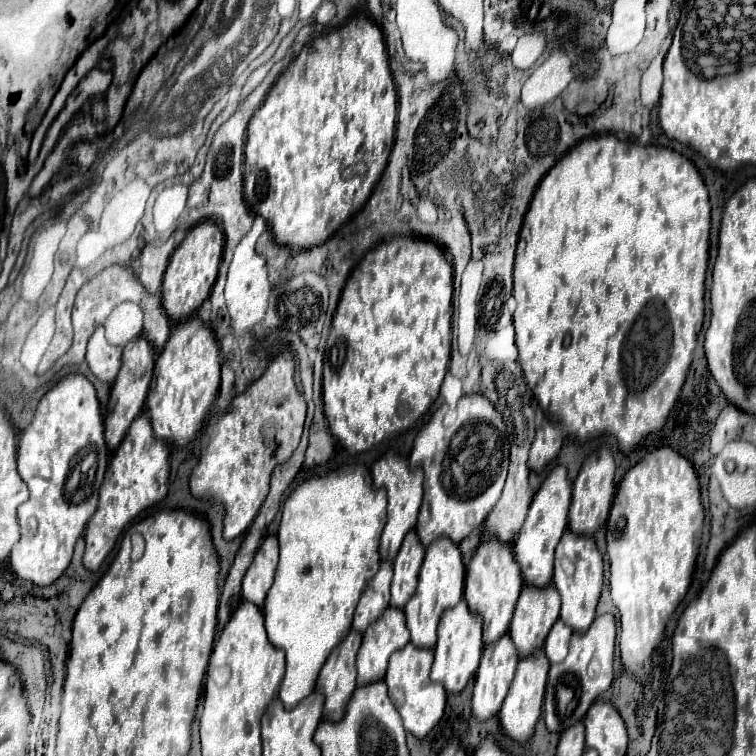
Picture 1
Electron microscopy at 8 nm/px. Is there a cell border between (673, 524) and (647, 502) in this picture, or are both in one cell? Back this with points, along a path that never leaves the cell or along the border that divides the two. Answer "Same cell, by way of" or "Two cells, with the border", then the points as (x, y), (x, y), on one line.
Same cell, by way of (664, 507)

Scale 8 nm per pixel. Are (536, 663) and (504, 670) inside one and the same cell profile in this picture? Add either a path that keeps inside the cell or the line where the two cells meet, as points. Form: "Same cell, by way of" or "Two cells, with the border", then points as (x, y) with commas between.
Two cells, with the border (497, 716), (508, 694), (519, 658)

